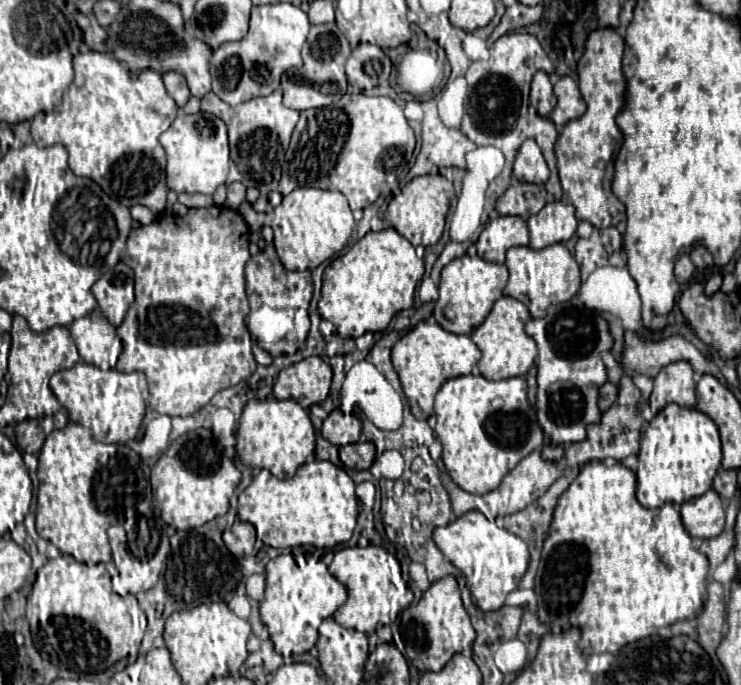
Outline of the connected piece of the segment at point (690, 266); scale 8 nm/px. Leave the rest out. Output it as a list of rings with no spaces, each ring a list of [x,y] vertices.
[[[683,254],[677,262],[675,262],[675,276],[681,284],[687,284],[695,274],[695,264],[691,262],[691,258],[687,254]]]

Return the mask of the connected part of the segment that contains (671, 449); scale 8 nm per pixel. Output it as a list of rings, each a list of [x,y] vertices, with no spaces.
[[[667,404],[657,412],[641,438],[641,450],[637,456],[637,500],[645,508],[659,508],[665,502],[683,504],[685,500],[705,494],[723,460],[715,422],[697,408],[685,408],[679,404]]]

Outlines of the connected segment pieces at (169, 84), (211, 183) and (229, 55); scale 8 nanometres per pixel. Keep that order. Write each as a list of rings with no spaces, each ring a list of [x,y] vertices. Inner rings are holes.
[[[169,70],[163,74],[163,82],[165,82],[165,88],[167,92],[175,98],[175,102],[179,104],[179,108],[185,106],[187,98],[191,96],[189,92],[189,86],[187,86],[187,80],[181,72],[175,72],[175,70]]]
[[[205,112],[179,114],[167,132],[159,136],[161,146],[167,152],[167,186],[175,192],[201,192],[213,194],[225,184],[229,174],[229,140],[227,124]]]
[[[293,4],[253,6],[249,34],[237,42],[225,42],[213,50],[209,70],[213,78],[213,94],[229,106],[237,106],[257,96],[269,96],[279,88],[283,72],[301,66],[301,46],[307,40],[309,18]]]

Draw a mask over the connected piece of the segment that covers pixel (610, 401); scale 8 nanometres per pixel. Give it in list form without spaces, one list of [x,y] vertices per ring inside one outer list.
[[[611,382],[601,386],[601,390],[599,390],[599,408],[603,412],[607,412],[615,404],[615,400],[617,400],[617,386],[611,384]]]

